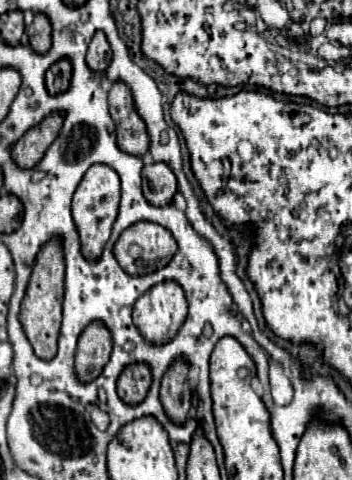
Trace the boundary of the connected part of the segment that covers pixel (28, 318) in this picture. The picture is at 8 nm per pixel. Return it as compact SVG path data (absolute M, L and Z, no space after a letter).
M50 240L42 246L36 264L32 268L32 278L22 300L20 308L20 324L24 328L26 338L30 340L34 354L42 360L52 360L56 356L56 342L62 320L62 296L64 296L64 256L58 240Z

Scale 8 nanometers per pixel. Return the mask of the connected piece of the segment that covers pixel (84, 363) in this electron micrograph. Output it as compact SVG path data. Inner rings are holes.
M92 322L78 340L76 350L76 376L80 382L90 382L102 374L112 352L112 336L100 322Z

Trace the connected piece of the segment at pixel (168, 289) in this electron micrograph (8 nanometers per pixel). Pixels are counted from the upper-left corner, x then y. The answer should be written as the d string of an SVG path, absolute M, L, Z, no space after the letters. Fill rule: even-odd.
M176 282L152 286L134 304L134 324L150 344L170 342L188 314L184 290Z

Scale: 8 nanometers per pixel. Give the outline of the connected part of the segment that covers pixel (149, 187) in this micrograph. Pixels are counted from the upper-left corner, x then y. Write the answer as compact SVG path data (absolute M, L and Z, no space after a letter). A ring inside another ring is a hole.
M152 162L142 170L142 192L154 206L166 206L178 192L176 176L164 162Z

